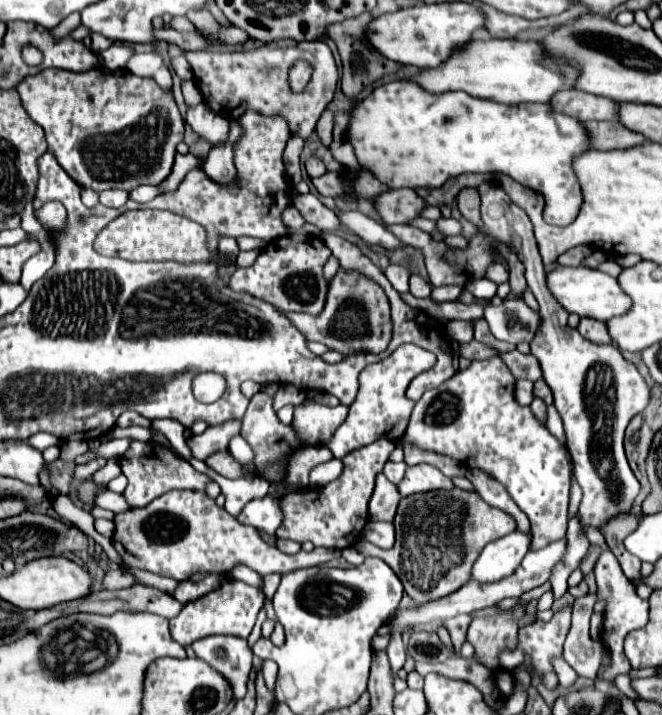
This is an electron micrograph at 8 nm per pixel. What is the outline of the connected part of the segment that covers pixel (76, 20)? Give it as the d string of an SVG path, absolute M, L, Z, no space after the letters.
M75 12L66 17L56 28L52 29L55 38L64 38L73 30L80 26L80 13Z

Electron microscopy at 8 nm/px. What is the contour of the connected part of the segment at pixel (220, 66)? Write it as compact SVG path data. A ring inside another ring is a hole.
M270 42L254 50L228 52L228 50L194 50L184 52L194 82L200 88L206 106L228 120L238 120L246 110L256 110L262 116L282 116L288 122L292 136L308 138L324 112L332 102L334 90L338 84L338 68L334 56L326 42ZM306 60L312 66L312 78L306 84L306 90L292 92L288 84L288 72L298 62Z

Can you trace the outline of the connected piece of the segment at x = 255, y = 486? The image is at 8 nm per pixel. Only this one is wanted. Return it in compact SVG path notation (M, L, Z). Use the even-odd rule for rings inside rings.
M190 458L190 464L192 464L197 471L208 474L213 481L219 484L222 494L226 496L224 508L226 508L226 512L232 514L232 516L238 516L246 502L250 502L250 500L254 500L254 498L268 496L268 492L270 492L270 484L268 484L264 478L260 478L260 476L256 476L254 480L230 480L228 478L222 478L221 475L208 468L204 462L196 460L196 458Z

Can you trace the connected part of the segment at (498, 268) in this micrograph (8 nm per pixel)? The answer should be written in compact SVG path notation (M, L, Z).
M494 262L494 264L488 268L486 278L492 280L492 282L496 282L496 284L502 284L502 282L508 280L508 270L506 270L506 266L504 266L502 262Z

